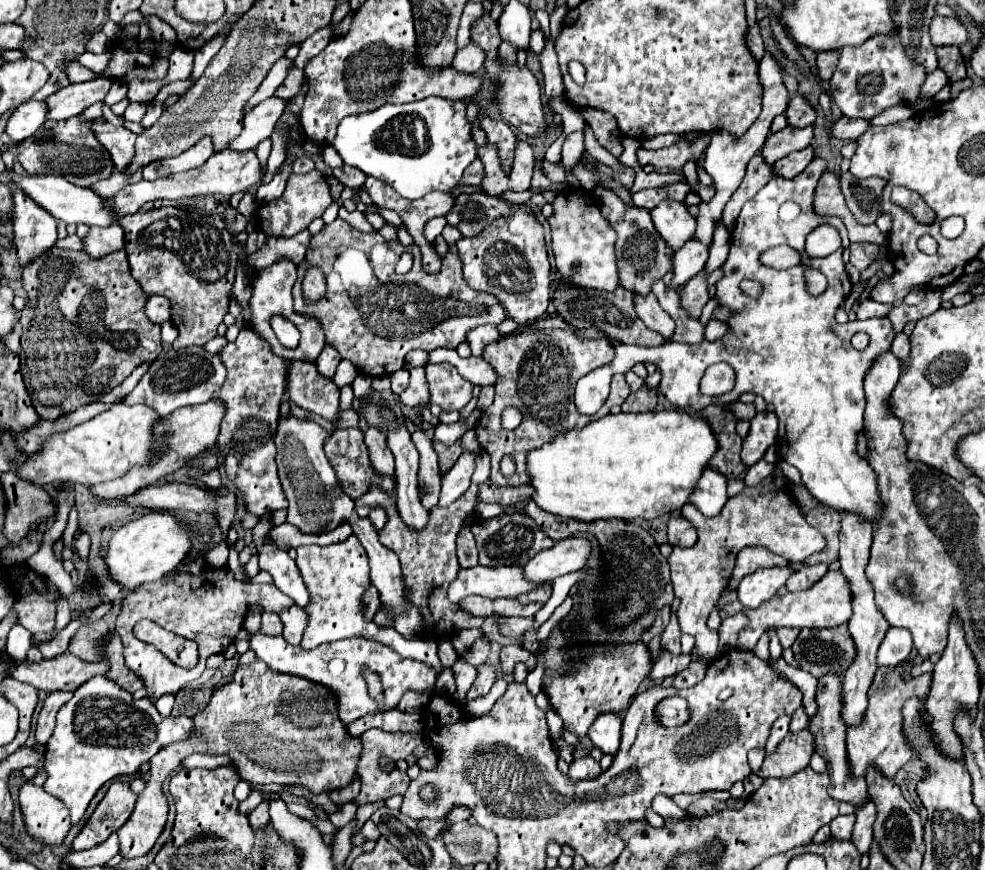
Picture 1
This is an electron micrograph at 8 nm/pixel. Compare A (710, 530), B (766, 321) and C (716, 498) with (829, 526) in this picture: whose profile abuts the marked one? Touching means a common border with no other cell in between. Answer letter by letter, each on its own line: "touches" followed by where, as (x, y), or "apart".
A: touches (819, 531)
B: touches (830, 507)
C: apart

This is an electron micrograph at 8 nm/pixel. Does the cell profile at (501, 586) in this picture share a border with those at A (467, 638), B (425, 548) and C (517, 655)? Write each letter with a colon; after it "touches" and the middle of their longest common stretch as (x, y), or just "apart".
A: apart
B: touches (448, 587)
C: apart

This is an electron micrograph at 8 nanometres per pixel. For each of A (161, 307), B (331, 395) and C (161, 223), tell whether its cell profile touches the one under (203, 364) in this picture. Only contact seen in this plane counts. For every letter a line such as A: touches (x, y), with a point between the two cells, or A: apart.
A: apart
B: apart
C: touches (187, 346)

